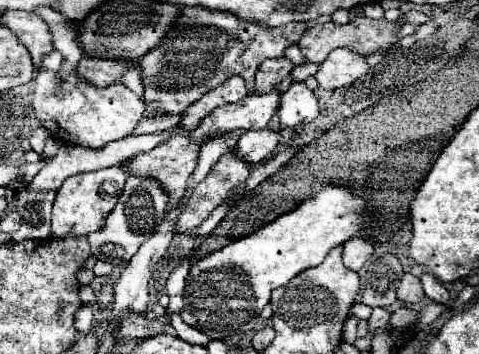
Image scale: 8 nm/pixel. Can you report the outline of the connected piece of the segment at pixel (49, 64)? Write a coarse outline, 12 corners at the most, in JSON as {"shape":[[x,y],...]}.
{"shape":[[53,50],[43,58],[45,70],[59,70],[63,56]]}

